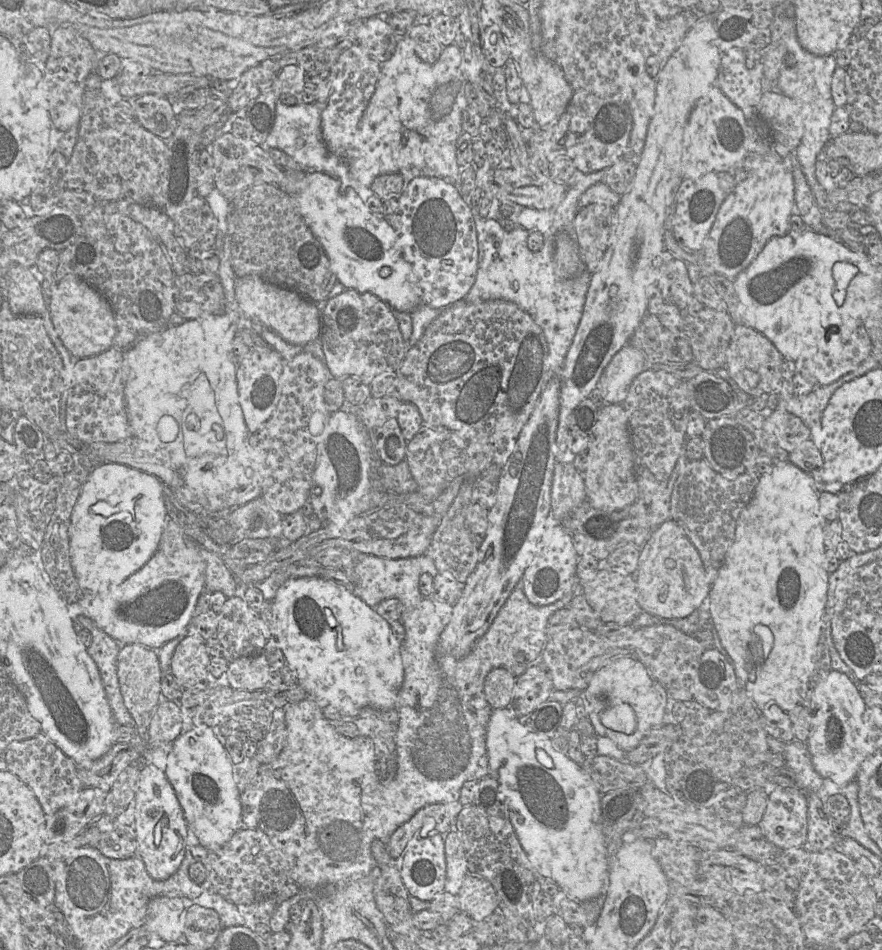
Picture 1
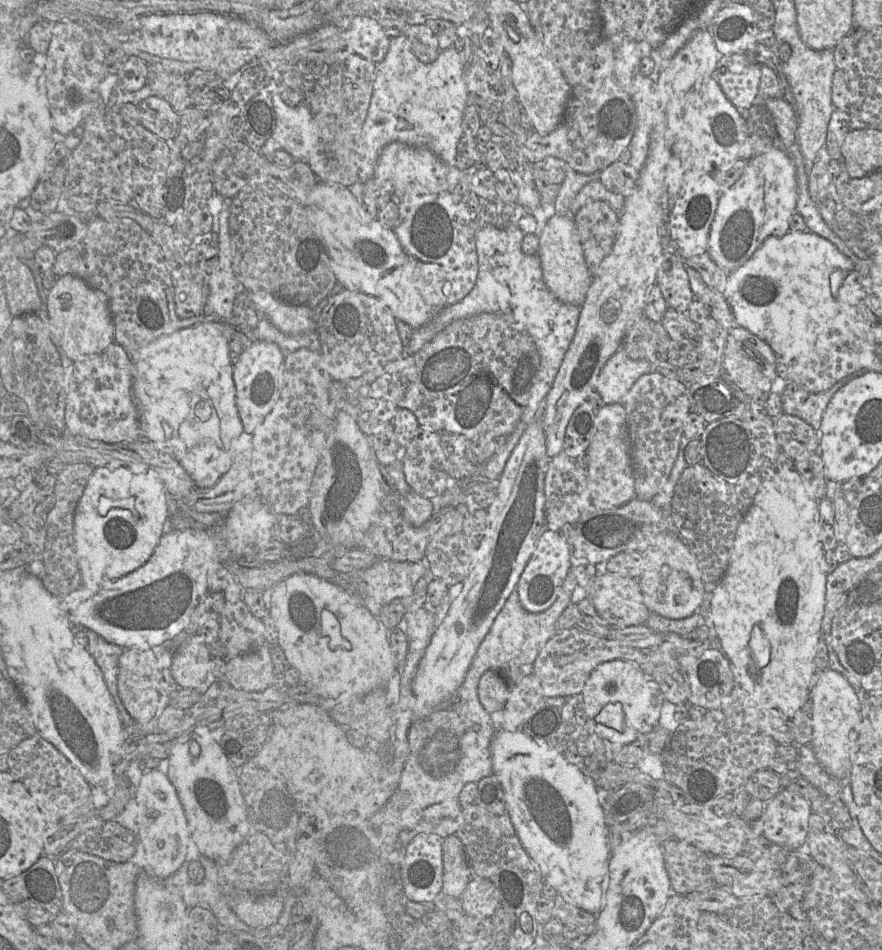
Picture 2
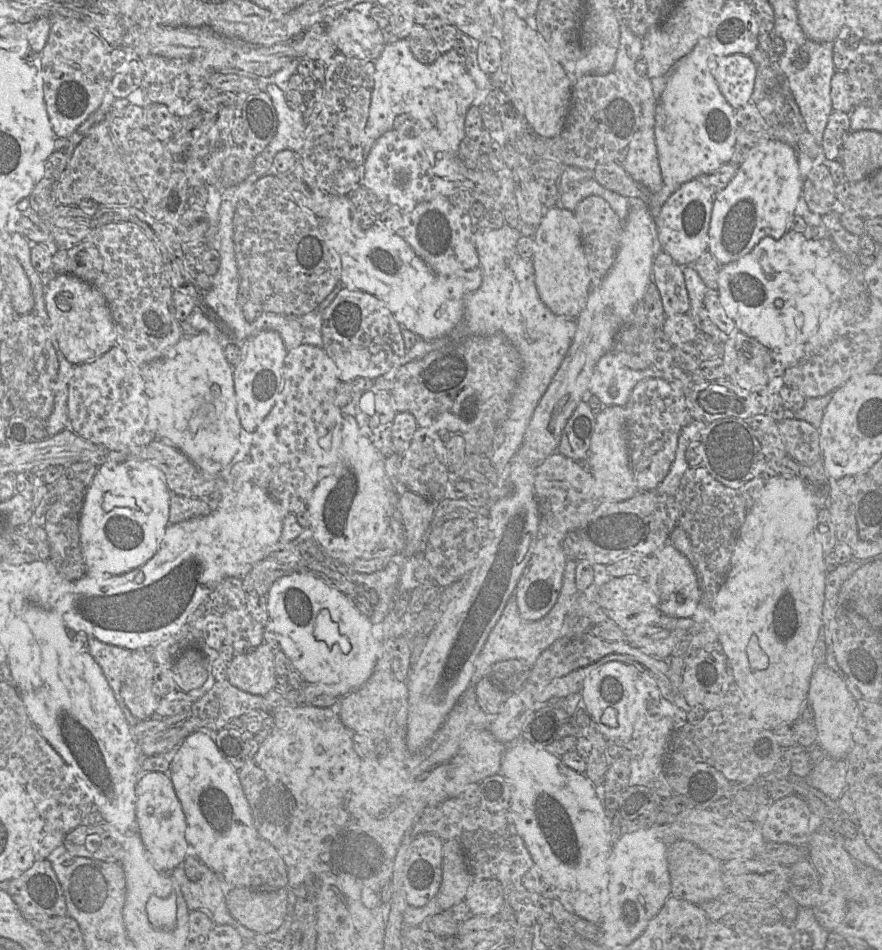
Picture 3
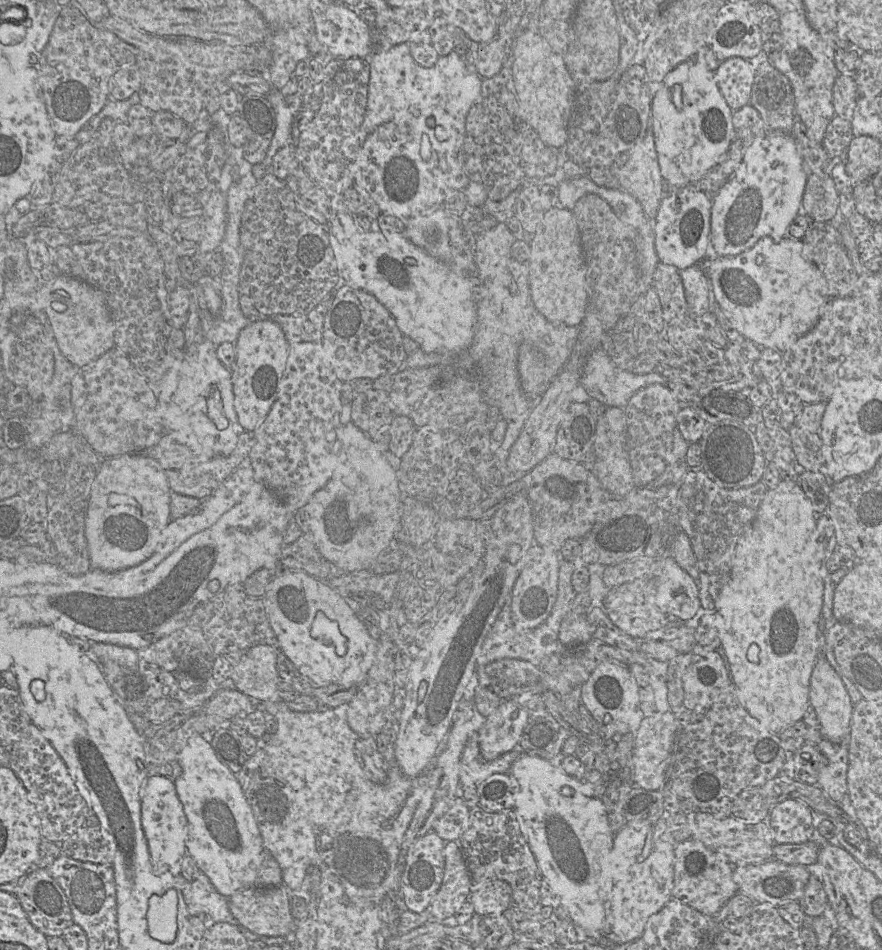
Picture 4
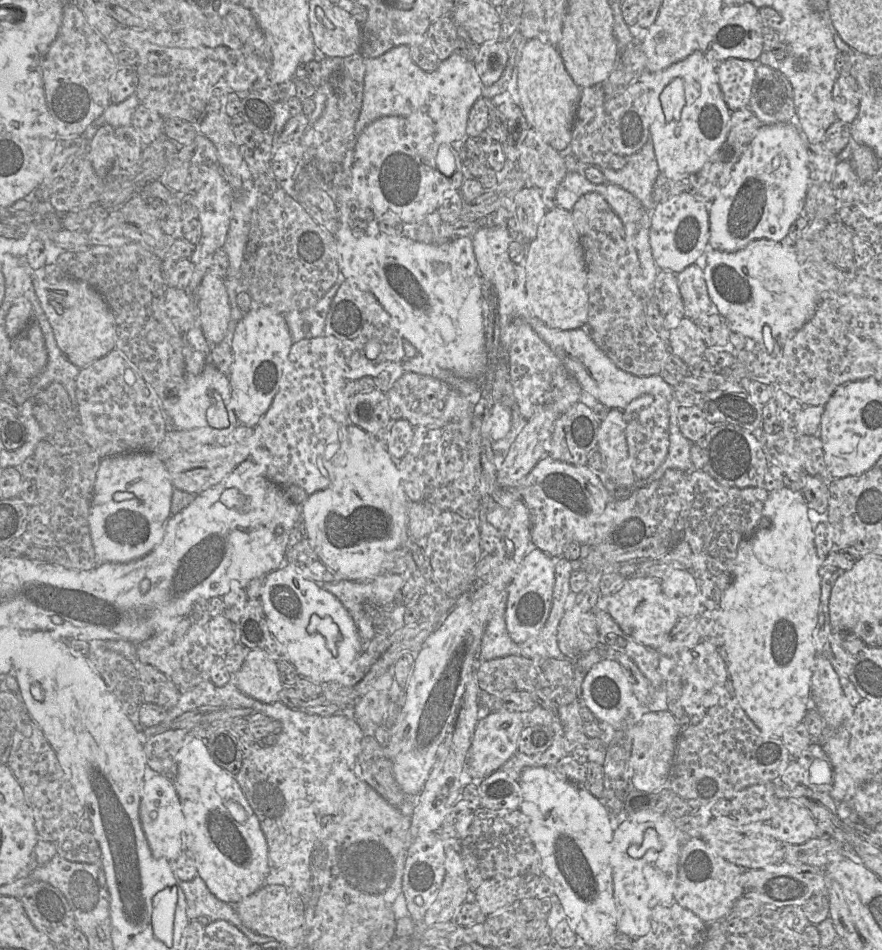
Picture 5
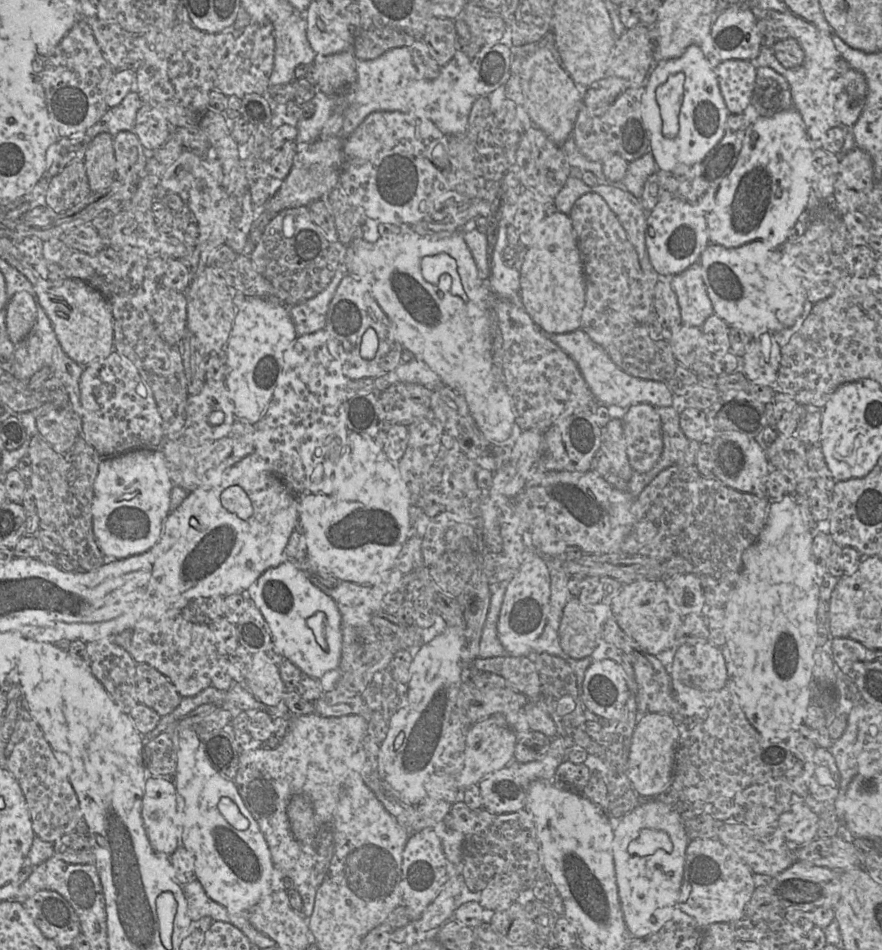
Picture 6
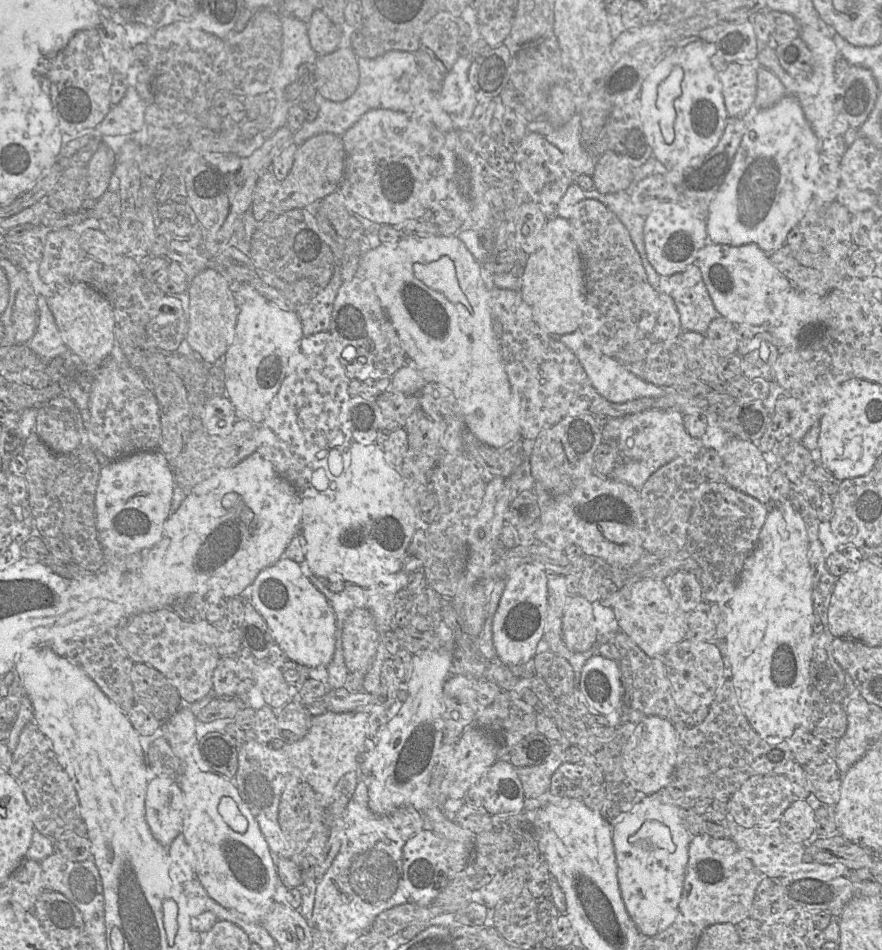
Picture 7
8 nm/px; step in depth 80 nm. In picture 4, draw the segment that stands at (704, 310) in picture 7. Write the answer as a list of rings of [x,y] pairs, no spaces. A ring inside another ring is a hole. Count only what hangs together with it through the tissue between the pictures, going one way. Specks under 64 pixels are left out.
[[[700,264],[680,271],[688,313],[701,316],[710,312],[709,278]]]

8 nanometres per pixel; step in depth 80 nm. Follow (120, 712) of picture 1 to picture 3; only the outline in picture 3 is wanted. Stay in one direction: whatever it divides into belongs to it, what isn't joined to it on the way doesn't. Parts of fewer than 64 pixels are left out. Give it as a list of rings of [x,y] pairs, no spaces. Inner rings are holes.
[[[89,637],[89,653],[100,665],[127,722],[131,727],[134,726],[139,720],[130,712],[121,696],[126,663],[131,651]]]

